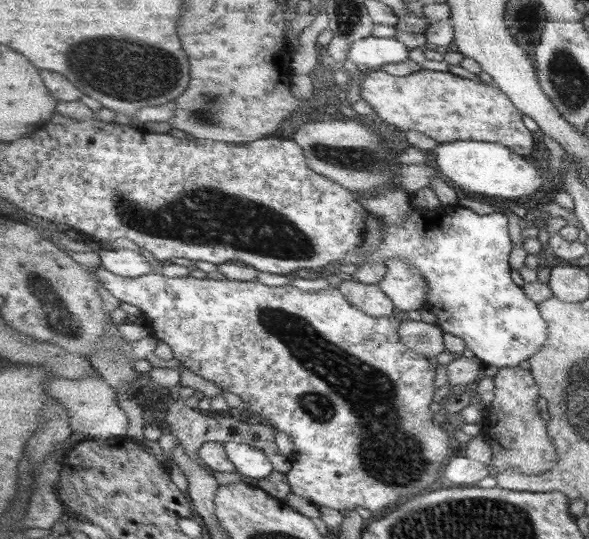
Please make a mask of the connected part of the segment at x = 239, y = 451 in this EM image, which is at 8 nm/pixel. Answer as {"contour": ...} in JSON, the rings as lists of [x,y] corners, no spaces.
{"contour":[[[233,441],[223,445],[237,472],[244,476],[259,480],[267,478],[275,471],[270,458],[257,447]]]}

